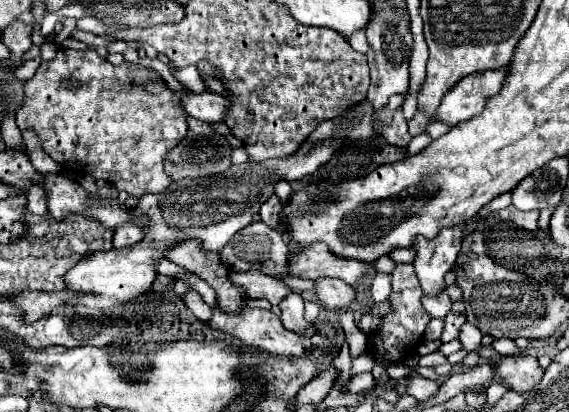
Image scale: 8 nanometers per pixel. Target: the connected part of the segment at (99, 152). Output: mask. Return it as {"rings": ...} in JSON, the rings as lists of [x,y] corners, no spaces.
{"rings":[[[61,48],[55,58],[43,62],[27,82],[27,108],[19,108],[17,126],[21,130],[33,130],[39,136],[43,152],[57,164],[79,174],[91,174],[97,180],[107,180],[115,184],[115,188],[129,192],[129,196],[139,198],[143,194],[165,192],[171,184],[163,172],[163,156],[167,148],[177,144],[183,132],[187,132],[187,112],[183,108],[183,92],[171,90],[157,70],[153,70],[151,76],[141,64],[123,62],[113,66],[93,50]]]}

